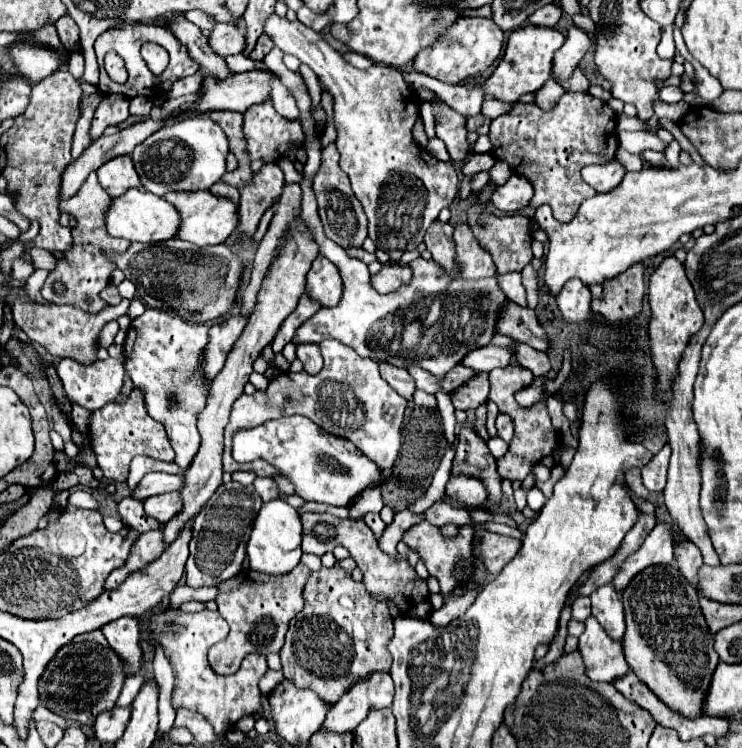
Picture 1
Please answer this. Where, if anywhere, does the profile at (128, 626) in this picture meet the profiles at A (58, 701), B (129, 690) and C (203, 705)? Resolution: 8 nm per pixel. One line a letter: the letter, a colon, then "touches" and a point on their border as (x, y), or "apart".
A: touches (119, 661)
B: touches (135, 673)
C: touches (139, 630)

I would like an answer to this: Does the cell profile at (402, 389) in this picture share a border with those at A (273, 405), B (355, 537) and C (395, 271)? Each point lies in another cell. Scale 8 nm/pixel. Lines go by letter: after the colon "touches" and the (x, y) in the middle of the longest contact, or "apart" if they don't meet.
A: touches (391, 386)
B: apart
C: apart

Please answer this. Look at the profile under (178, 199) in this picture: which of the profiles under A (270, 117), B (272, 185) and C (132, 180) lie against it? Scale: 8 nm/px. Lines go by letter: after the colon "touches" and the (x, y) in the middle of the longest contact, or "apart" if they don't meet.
A: apart
B: touches (238, 216)
C: apart

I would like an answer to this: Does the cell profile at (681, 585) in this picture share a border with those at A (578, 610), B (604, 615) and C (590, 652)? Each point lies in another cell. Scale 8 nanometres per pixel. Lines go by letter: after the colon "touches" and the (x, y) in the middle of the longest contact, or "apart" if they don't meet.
A: apart
B: touches (624, 616)
C: touches (624, 656)

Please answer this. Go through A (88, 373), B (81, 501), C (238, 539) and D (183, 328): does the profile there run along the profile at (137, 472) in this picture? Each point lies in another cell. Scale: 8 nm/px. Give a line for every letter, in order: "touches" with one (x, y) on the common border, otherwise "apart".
A: apart
B: apart
C: apart
D: touches (178, 466)

